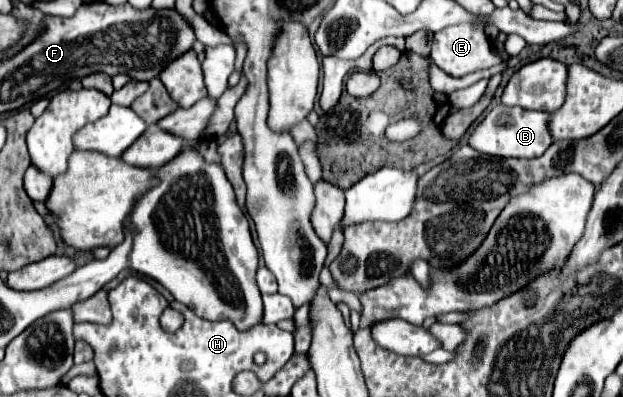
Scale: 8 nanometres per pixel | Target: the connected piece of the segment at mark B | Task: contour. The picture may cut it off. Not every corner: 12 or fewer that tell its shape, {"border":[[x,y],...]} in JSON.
{"border":[[497,105],[469,145],[493,157],[539,157],[549,113]]}

